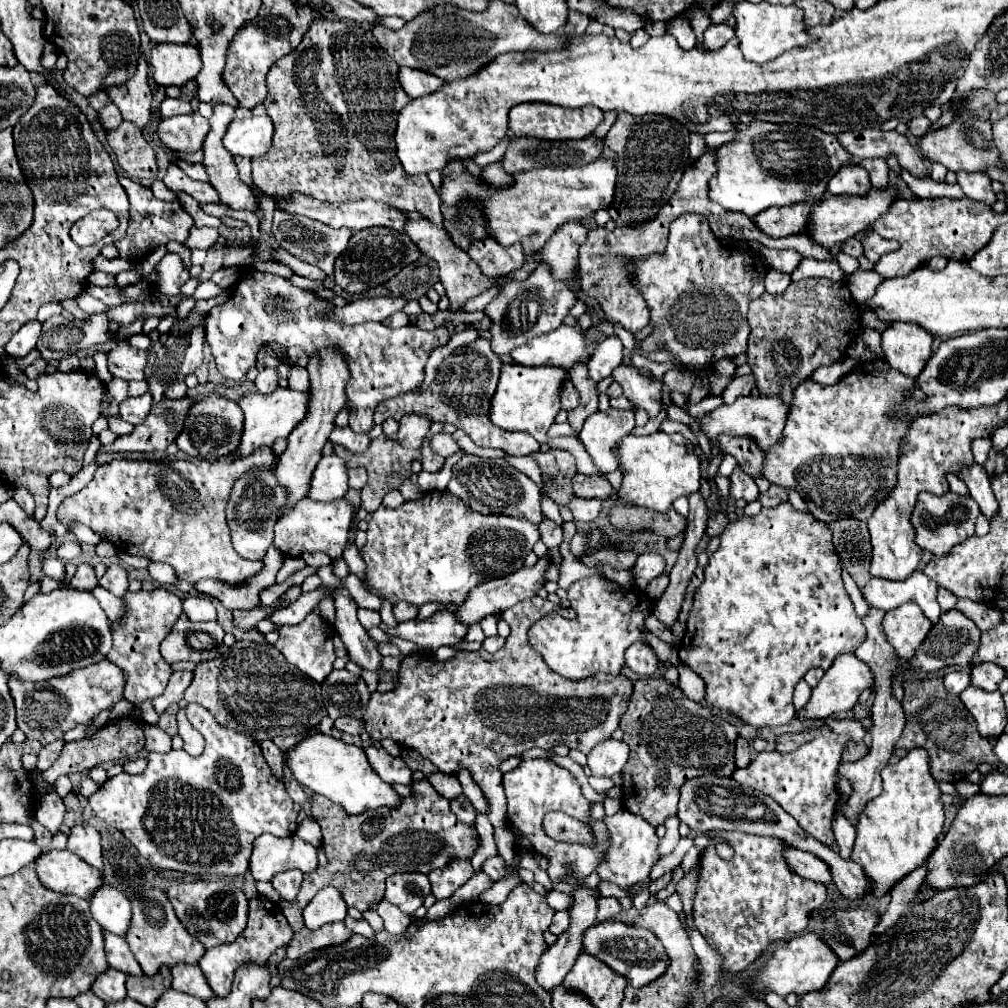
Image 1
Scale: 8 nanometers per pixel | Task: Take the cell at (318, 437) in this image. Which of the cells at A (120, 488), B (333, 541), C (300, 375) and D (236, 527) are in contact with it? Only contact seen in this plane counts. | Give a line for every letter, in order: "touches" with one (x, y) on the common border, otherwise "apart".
A: touches (275, 464)
B: touches (292, 508)
C: touches (308, 378)
D: touches (284, 491)

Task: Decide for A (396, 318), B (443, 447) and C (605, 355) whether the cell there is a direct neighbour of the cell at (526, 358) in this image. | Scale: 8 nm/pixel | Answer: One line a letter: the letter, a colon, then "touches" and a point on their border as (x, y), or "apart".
A: apart
B: apart
C: touches (589, 356)

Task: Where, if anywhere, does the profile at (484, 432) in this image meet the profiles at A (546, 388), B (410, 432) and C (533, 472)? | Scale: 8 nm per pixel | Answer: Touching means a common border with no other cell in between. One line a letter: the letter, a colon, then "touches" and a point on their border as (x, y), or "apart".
A: touches (500, 427)
B: touches (417, 413)
C: touches (518, 456)

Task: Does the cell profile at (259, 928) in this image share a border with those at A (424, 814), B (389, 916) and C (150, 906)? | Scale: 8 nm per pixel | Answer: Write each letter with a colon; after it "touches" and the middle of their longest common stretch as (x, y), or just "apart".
A: touches (285, 918)
B: apart
C: touches (202, 956)

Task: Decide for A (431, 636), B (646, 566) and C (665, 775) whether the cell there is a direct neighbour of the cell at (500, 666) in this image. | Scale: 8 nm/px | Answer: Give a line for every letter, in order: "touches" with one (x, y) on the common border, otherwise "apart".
A: touches (425, 652)
B: apart
C: touches (627, 706)

